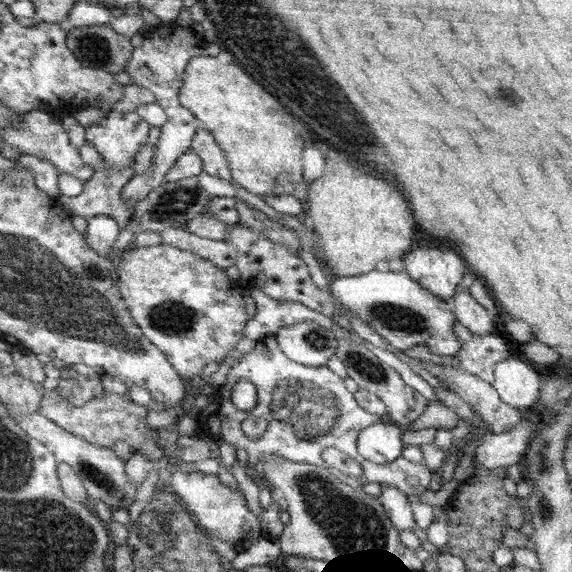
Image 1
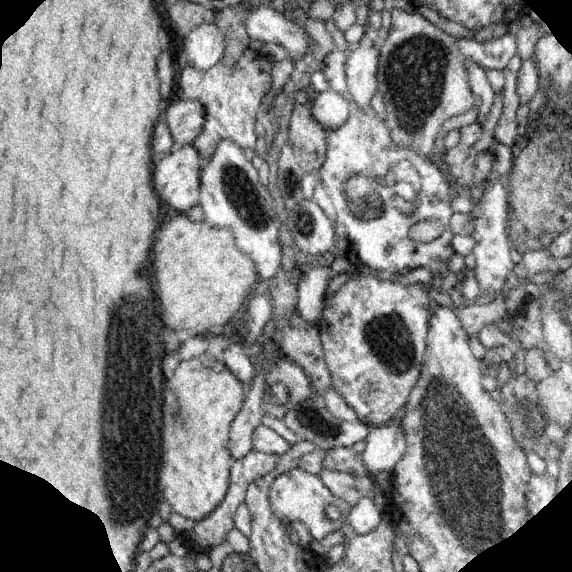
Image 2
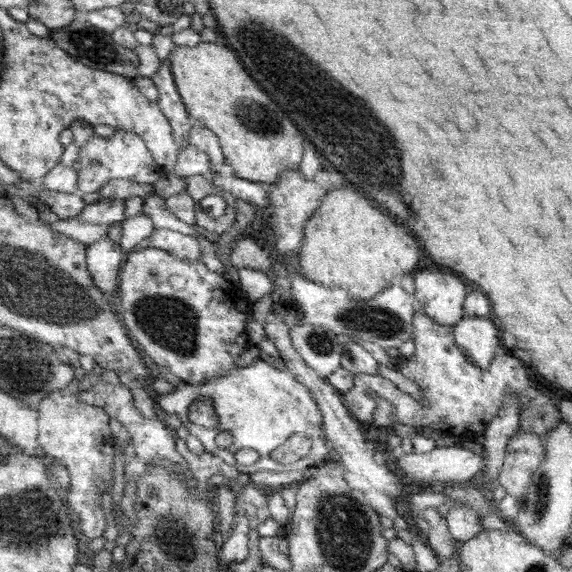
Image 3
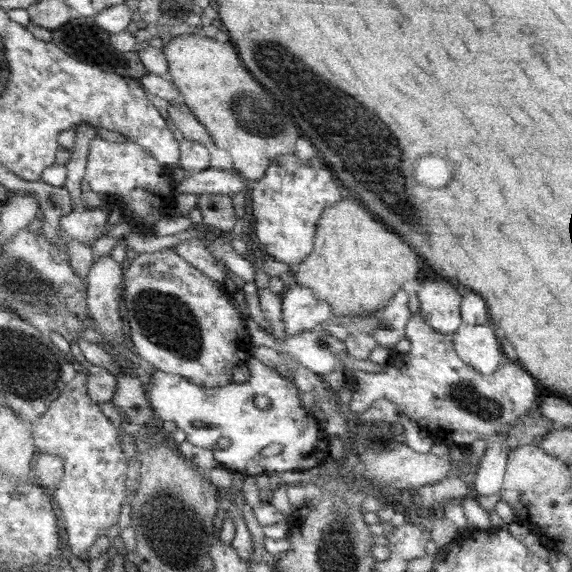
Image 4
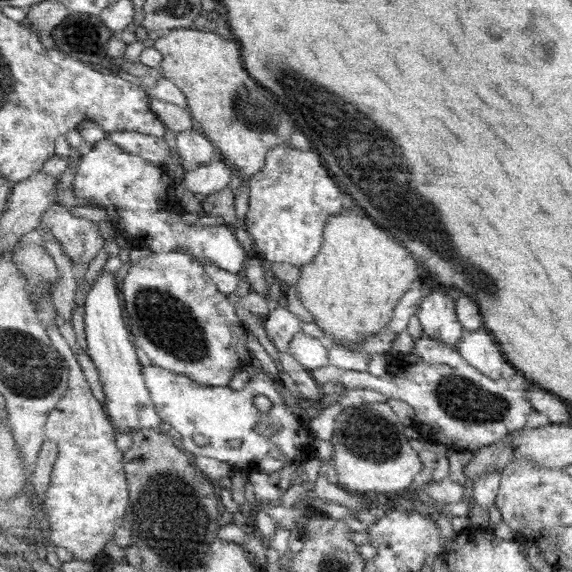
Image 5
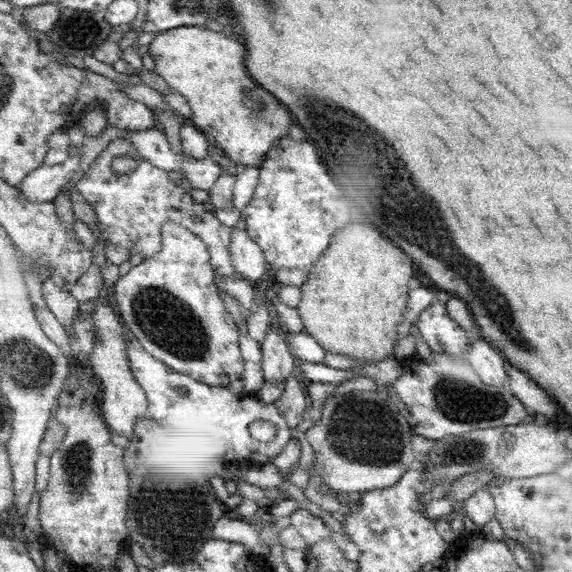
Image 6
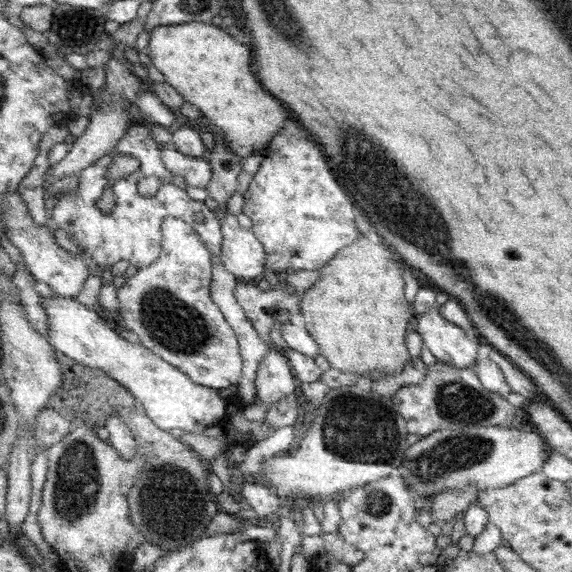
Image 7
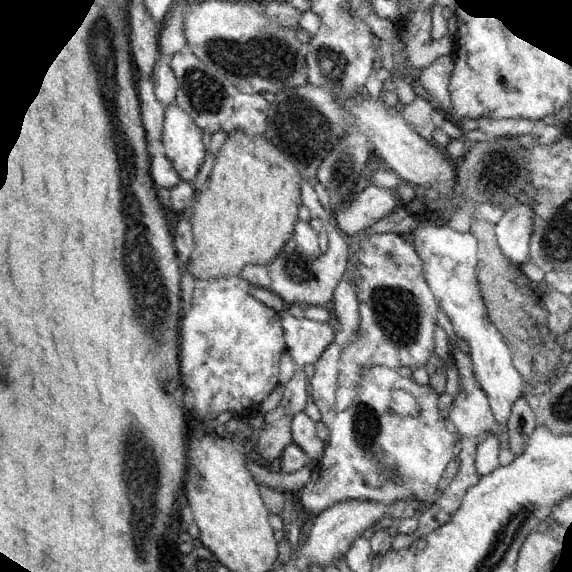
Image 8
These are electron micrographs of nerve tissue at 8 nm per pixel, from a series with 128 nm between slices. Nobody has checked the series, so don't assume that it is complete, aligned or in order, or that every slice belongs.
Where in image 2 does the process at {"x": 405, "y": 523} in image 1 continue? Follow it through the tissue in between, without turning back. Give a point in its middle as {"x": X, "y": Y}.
{"x": 361, "y": 60}

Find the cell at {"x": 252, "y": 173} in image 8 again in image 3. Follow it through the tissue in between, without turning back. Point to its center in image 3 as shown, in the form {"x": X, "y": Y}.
{"x": 350, "y": 245}

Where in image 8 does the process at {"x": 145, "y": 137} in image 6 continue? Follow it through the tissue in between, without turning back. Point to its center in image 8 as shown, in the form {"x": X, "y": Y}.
{"x": 303, "y": 430}

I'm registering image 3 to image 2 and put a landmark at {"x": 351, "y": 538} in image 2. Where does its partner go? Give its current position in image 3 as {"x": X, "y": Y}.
{"x": 60, "y": 157}

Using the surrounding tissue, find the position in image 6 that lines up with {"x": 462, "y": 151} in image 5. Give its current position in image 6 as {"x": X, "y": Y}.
{"x": 462, "y": 151}

